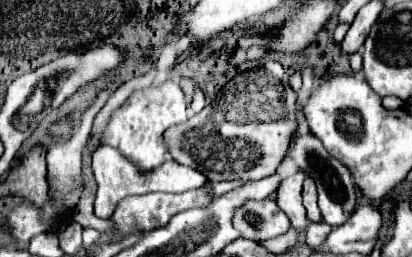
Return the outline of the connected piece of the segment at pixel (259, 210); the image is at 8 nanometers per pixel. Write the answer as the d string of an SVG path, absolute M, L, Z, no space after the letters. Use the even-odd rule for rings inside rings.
M274 199L246 201L242 209L234 211L234 227L244 239L264 241L274 239L290 229L290 221Z

